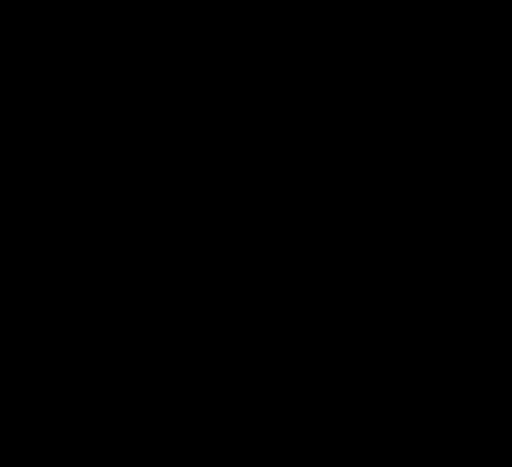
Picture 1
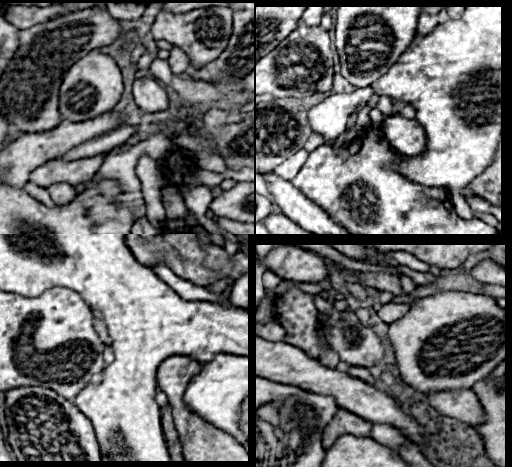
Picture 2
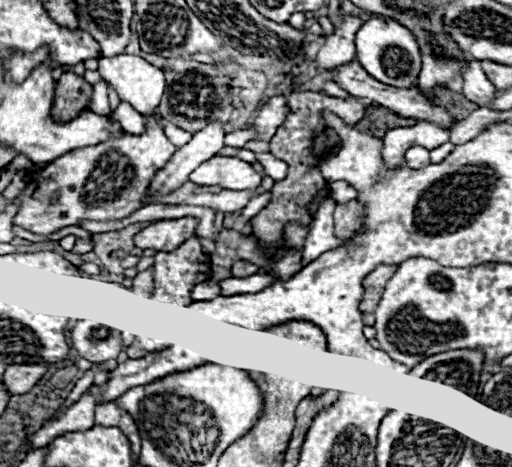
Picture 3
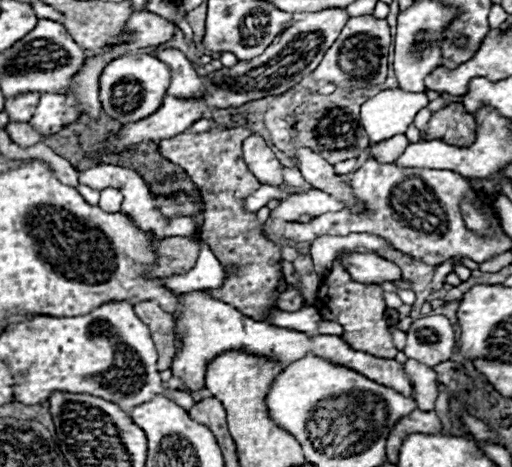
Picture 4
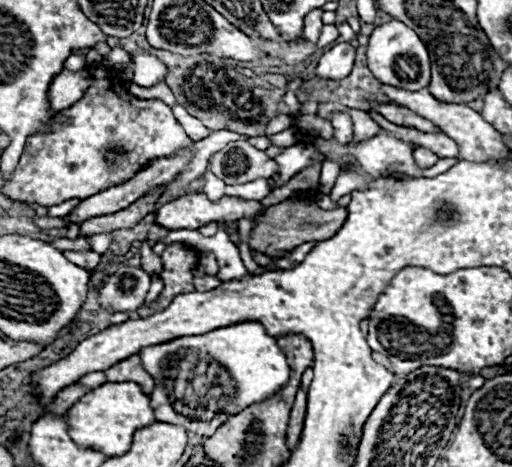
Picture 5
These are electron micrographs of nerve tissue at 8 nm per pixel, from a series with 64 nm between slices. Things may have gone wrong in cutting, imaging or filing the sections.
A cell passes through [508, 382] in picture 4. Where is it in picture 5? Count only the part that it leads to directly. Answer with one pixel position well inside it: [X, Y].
[2, 354]

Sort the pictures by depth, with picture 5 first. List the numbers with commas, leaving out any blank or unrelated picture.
5, 2, 3, 4

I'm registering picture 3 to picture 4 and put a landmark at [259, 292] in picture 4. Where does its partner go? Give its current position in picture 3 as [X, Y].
[271, 260]

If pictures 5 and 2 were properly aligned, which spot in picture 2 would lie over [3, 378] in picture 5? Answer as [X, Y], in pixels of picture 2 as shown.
[467, 434]

